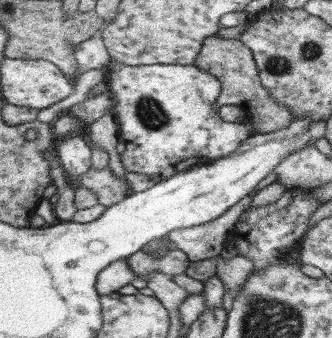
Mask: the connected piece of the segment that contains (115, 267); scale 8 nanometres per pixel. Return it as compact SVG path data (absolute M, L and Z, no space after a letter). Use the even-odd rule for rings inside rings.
M125 259L117 260L109 264L109 266L105 267L99 273L99 278L97 278L97 291L99 291L99 295L101 296L112 294L113 292L119 291L121 287L129 285L135 278L147 281L150 274L156 271L151 270L145 275L136 275L126 263Z

